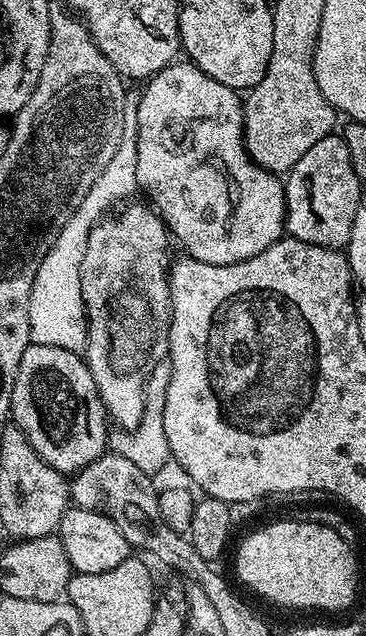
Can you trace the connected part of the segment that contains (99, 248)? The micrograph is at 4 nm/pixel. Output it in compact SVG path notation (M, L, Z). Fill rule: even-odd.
M135 203L128 205L133 207L126 208L121 215L113 219L104 217L94 224L86 241L80 270L84 315L88 319L82 358L90 369L90 377L94 377L94 385L111 422L120 429L134 429L142 421L148 376L159 362L166 359L168 326L172 320L172 302L168 296L170 258L167 247L170 232L151 206Z

